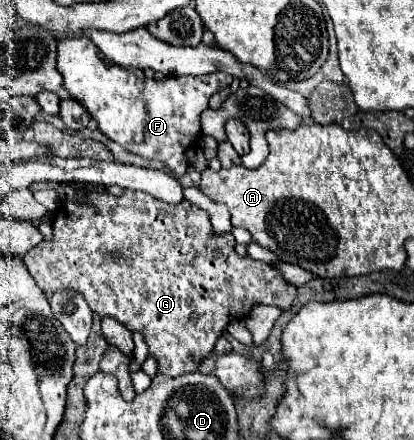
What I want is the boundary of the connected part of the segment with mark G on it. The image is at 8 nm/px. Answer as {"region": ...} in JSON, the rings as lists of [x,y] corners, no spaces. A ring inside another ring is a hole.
{"region":[[[91,191],[89,197],[99,211],[63,201],[53,221],[53,239],[31,249],[23,261],[45,295],[71,287],[85,297],[97,315],[109,315],[127,329],[141,331],[151,355],[157,357],[159,373],[177,377],[197,371],[199,359],[213,351],[215,341],[225,333],[227,325],[233,319],[247,317],[253,305],[275,305],[283,311],[291,307],[297,289],[267,263],[239,257],[233,235],[215,233],[209,215],[197,205],[189,201],[167,205],[137,191],[125,191],[121,197]]]}

